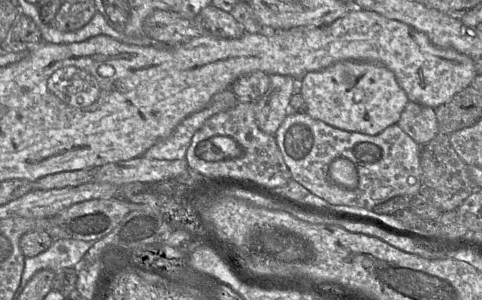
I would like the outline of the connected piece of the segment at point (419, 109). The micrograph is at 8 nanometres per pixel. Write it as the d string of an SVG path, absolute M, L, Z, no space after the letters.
M408 102L397 124L421 146L439 133L435 109L415 102Z

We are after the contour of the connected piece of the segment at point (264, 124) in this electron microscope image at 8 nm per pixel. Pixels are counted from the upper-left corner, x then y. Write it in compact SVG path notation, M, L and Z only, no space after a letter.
M270 75L267 92L255 102L256 123L261 131L275 136L289 113L289 101L297 91L299 80L291 76Z

